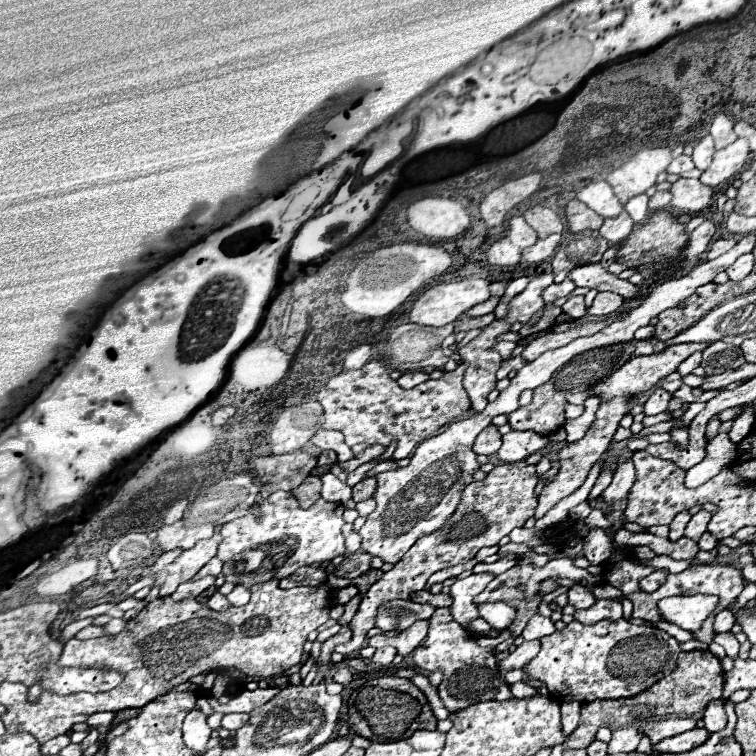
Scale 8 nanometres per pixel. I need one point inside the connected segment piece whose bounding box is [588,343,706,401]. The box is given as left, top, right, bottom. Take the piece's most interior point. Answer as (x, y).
(640, 374)

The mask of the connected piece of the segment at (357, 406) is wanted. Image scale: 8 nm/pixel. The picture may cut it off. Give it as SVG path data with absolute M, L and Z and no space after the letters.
M370 361L356 371L342 371L318 391L318 401L324 409L324 429L340 431L350 447L356 443L388 447L394 441L392 435L396 435L398 447L393 459L406 459L418 447L418 443L436 435L440 427L470 411L468 395L462 387L466 367L468 363L460 363L454 371L446 371L442 379L424 381L414 389L402 389L380 361Z

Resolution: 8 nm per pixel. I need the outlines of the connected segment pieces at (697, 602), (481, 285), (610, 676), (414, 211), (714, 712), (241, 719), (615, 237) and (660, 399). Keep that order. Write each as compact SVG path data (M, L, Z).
M684 595L660 601L660 615L664 621L674 623L686 631L700 629L700 623L716 609L714 595Z
M468 277L450 283L438 283L426 289L410 311L410 321L428 327L442 327L454 323L464 311L488 299L490 281Z
M626 619L598 621L596 625L568 623L562 631L542 639L540 653L526 665L532 679L542 681L558 701L590 703L596 699L632 697L652 687L660 677L676 669L680 643L652 625L632 625Z
M422 197L408 205L408 223L428 239L452 239L470 227L470 215L458 199Z
M722 697L708 703L708 707L706 707L704 715L702 715L702 721L704 721L704 727L710 733L716 733L716 731L726 727L726 713L724 713L724 699Z
M228 713L228 715L224 715L224 719L222 719L222 727L228 729L228 731L236 731L236 729L240 729L248 719L250 719L248 713Z
M622 211L614 219L604 219L604 225L600 227L600 235L604 239L608 239L610 245L618 245L624 237L630 235L632 227L634 227L634 221L630 219L630 215L626 211Z
M662 387L654 389L654 393L652 393L652 395L648 397L648 401L644 403L644 413L646 413L646 415L658 415L658 413L666 411L670 399L672 399L672 395L670 395L666 389L662 389Z

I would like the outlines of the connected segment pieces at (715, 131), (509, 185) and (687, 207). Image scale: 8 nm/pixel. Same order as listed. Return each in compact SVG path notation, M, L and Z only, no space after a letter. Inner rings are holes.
M718 113L714 117L710 133L712 133L714 141L716 141L716 149L722 149L722 147L726 147L726 145L730 145L730 143L736 141L736 133L734 133L732 127L734 127L734 121L728 115Z
M530 173L518 179L510 179L490 195L486 195L480 203L482 219L488 225L490 237L500 237L504 231L504 219L520 201L530 197L540 187L540 173Z
M678 179L672 185L672 201L668 203L668 211L674 215L680 213L700 213L712 201L714 191L702 185L698 179Z

